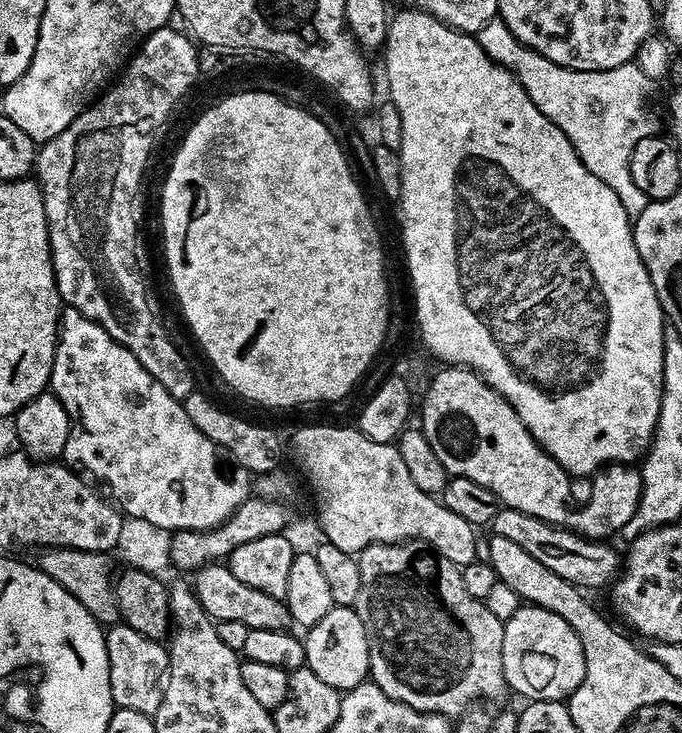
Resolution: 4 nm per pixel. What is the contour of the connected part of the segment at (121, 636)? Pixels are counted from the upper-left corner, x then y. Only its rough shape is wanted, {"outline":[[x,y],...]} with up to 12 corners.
{"outline":[[123,622],[105,631],[116,708],[155,717],[168,650]]}

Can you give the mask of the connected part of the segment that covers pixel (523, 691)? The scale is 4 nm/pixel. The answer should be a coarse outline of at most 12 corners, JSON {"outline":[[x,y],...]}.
{"outline":[[558,614],[504,621],[504,682],[525,701],[567,701],[586,662]]}

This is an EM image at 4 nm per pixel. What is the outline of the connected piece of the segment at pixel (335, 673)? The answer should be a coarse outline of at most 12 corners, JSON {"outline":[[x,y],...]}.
{"outline":[[333,606],[303,637],[304,663],[347,690],[370,673],[366,626]]}

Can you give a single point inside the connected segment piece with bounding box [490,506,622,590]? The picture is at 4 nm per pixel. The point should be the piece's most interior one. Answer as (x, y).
(584, 563)

